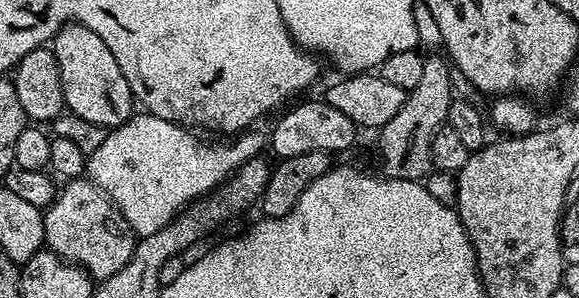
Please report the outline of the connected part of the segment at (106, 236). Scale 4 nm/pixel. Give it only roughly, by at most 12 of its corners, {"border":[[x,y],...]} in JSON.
{"border":[[82,177],[43,214],[45,247],[90,279],[131,261],[123,213]]}

